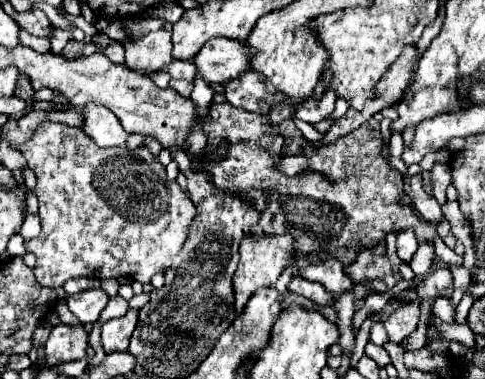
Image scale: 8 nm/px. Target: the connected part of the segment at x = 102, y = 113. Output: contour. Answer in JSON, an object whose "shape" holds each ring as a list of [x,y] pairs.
{"shape":[[[85,106],[79,112],[85,118],[83,132],[99,146],[123,146],[135,150],[145,144],[141,134],[127,134],[111,110],[103,110],[101,106]]]}

